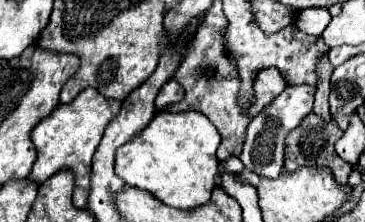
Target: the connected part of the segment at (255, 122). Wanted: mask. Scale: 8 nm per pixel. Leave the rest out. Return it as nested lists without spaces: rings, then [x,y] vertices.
[[[287,85],[284,92],[270,104],[270,108],[266,106],[256,118],[252,118],[248,132],[246,132],[246,142],[244,142],[244,150],[240,154],[242,164],[264,176],[264,178],[276,178],[280,176],[282,168],[284,168],[284,136],[288,130],[296,128],[296,124],[300,124],[300,120],[304,116],[308,116],[308,112],[312,112],[312,104],[314,104],[314,92],[316,88],[310,85]]]

